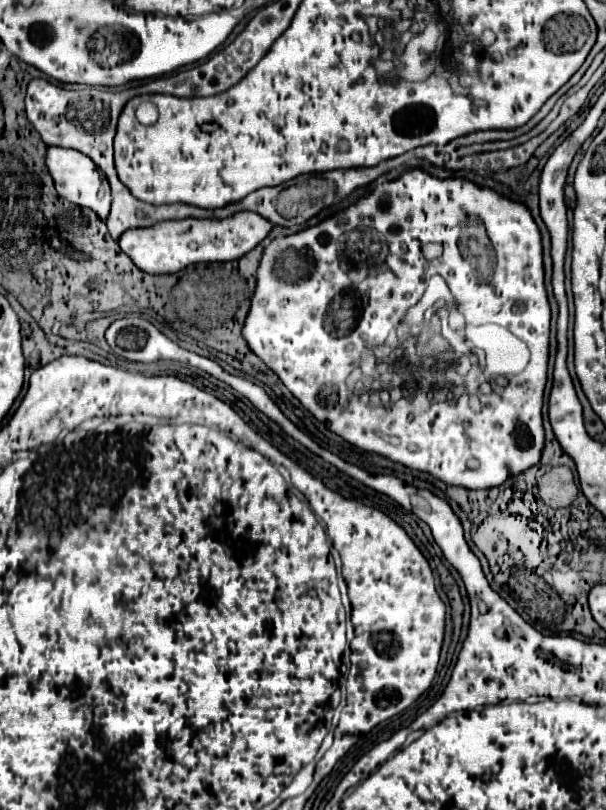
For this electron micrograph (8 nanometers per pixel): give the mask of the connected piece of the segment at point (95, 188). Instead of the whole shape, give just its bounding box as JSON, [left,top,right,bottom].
[46,146,110,220]

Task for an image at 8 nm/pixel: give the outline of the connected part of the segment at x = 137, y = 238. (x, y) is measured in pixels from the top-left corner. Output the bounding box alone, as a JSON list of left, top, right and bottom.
[120,212,272,274]

